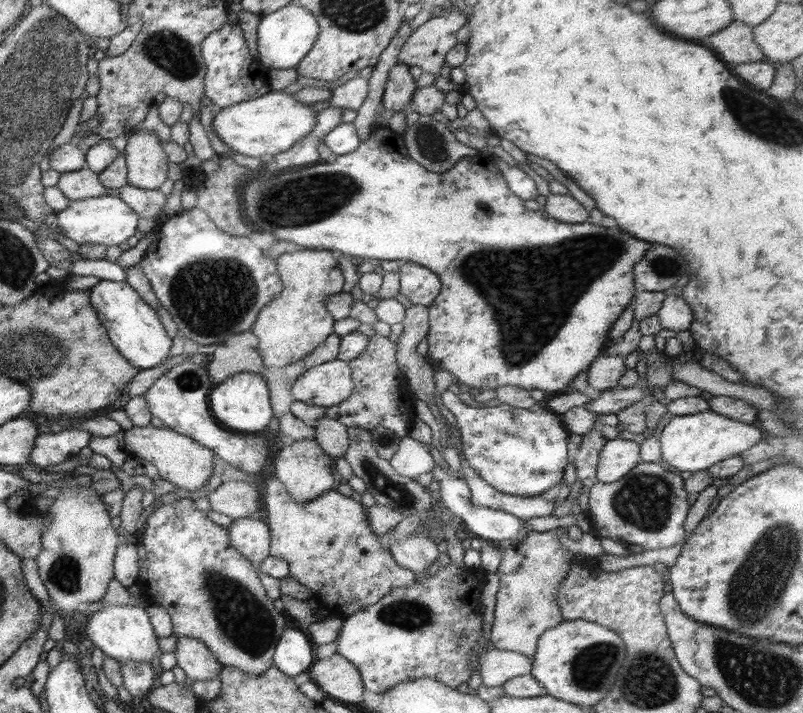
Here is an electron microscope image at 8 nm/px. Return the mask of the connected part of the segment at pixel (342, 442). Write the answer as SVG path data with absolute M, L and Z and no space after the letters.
M323 416L312 425L314 427L314 440L325 454L335 459L346 454L348 439L344 424Z

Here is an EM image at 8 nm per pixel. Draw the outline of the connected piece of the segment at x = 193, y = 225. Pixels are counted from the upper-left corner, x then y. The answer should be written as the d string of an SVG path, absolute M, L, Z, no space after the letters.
M193 207L173 214L169 219L159 219L149 233L153 238L134 268L138 268L149 281L158 304L176 324L177 334L197 343L202 350L210 350L230 336L250 330L257 314L281 290L274 259L263 256L248 237L221 232L200 208Z

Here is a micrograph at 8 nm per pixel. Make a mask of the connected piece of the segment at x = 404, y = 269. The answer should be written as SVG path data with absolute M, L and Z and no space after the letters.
M403 262L398 268L399 293L406 296L413 305L428 307L439 294L441 281L439 277L424 266Z

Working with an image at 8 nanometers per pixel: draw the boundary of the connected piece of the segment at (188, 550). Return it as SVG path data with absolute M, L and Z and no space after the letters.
M180 498L179 501L176 501L175 505L160 505L157 507L147 516L144 528L143 533L135 537L138 573L134 584L143 592L146 604L161 607L170 616L172 634L175 637L196 638L202 643L205 643L209 652L211 652L215 660L223 667L232 666L246 672L248 675L258 675L266 668L271 667L275 644L277 644L279 636L284 631L287 623L283 615L281 615L282 611L274 609L273 601L265 594L263 586L259 582L258 572L255 570L254 564L249 562L231 546L227 529L217 526L212 520L209 520L203 511L195 508L193 500L187 498Z

